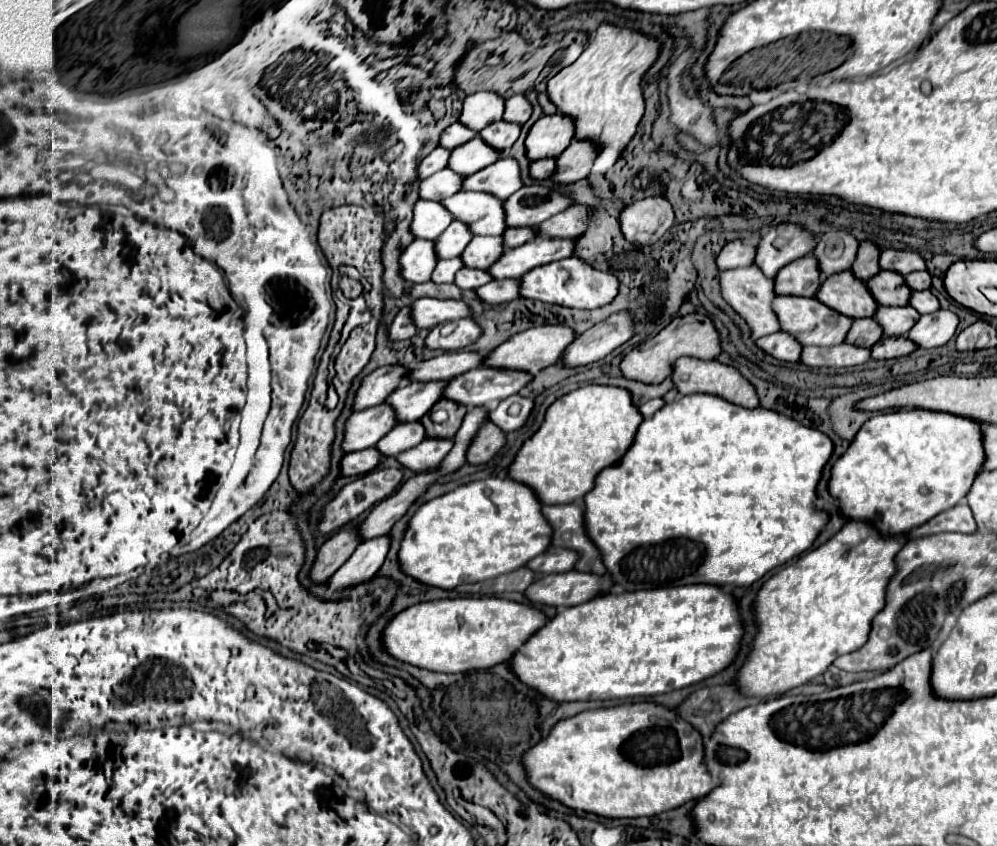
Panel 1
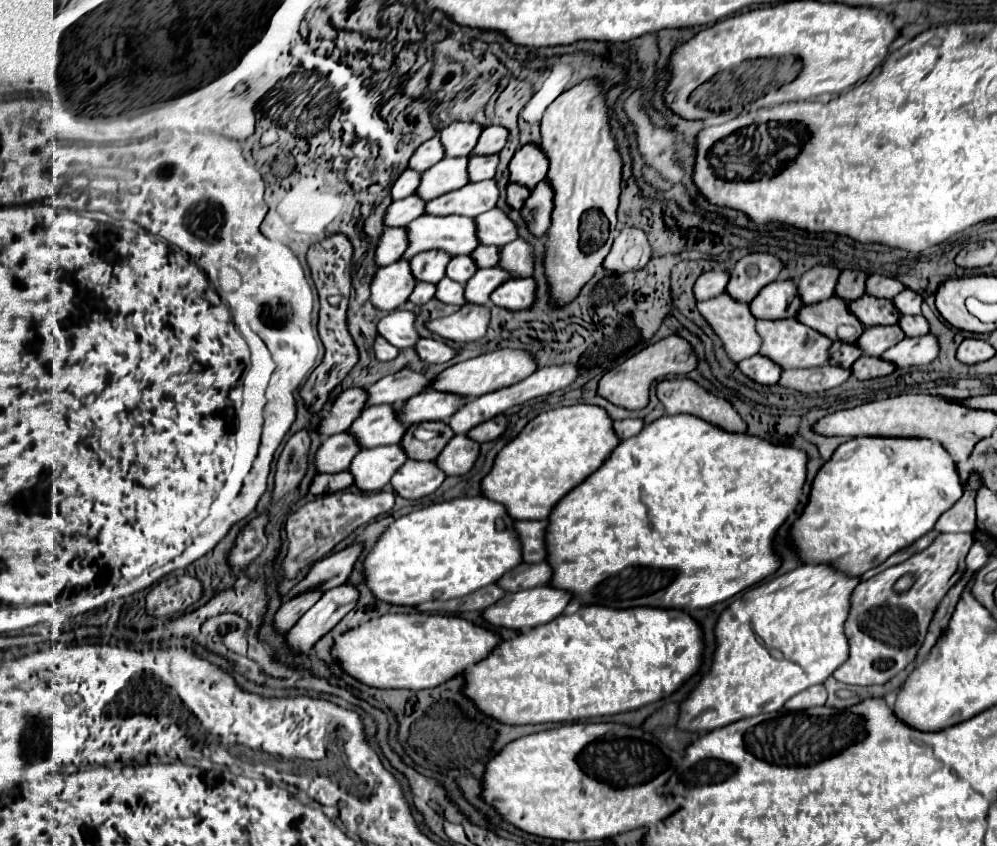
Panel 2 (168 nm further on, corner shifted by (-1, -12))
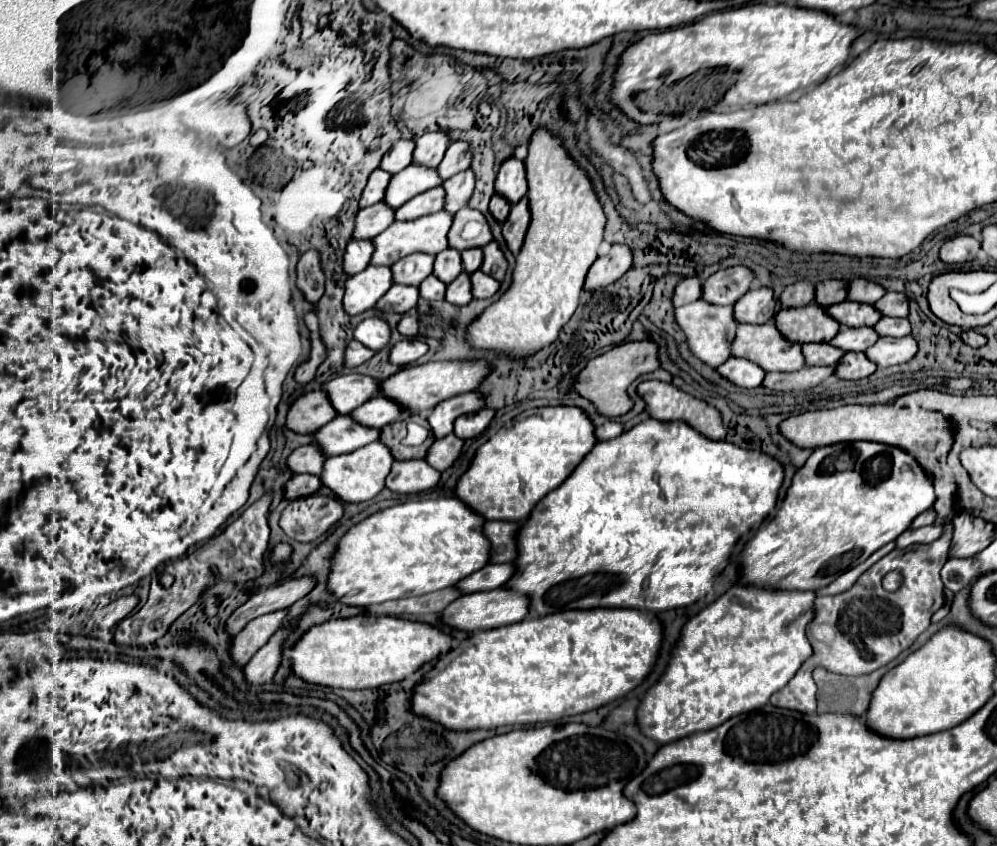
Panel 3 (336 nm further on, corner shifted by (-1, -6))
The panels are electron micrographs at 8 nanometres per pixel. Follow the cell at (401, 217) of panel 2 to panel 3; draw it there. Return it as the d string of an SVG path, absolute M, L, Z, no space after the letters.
M385 202L367 206L355 214L355 234L351 240L369 240L381 234L389 224L393 224L395 210L389 208Z

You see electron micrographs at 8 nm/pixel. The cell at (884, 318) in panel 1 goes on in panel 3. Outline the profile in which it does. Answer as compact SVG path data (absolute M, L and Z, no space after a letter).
M841 326L839 334L831 340L831 346L843 350L843 352L865 352L869 346L877 342L877 332L873 328L847 328Z

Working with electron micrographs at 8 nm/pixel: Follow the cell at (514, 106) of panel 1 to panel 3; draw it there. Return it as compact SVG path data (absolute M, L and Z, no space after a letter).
M453 142L453 146L447 146L447 156L443 156L443 162L439 168L439 178L451 178L453 174L459 174L467 170L471 164L471 152L467 142Z

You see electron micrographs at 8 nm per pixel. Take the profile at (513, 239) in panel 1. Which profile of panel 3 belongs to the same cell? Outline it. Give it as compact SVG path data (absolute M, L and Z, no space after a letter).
M469 248L465 252L461 252L461 260L463 260L463 268L467 274L475 272L477 268L481 268L481 262L483 262L483 252L481 248Z

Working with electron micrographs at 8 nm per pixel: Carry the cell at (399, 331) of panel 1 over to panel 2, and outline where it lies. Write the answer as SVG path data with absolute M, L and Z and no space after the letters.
M379 336L379 338L375 340L375 358L377 358L377 360L389 362L389 360L393 360L397 354L399 354L399 348L393 346L393 344L389 344L383 336Z

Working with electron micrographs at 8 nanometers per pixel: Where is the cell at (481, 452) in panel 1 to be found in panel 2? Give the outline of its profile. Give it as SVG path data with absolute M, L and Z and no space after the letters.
M459 434L453 436L445 450L439 454L437 464L447 476L463 476L475 466L479 452L479 442L471 440L467 434Z

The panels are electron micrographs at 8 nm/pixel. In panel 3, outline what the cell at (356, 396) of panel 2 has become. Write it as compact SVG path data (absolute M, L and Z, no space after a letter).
M323 390L299 396L287 412L287 428L297 434L313 434L337 416Z

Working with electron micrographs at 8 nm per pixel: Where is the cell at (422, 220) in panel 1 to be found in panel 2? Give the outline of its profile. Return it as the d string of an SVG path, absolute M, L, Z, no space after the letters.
M387 228L379 240L375 260L379 266L389 266L401 258L405 248L407 248L405 228Z

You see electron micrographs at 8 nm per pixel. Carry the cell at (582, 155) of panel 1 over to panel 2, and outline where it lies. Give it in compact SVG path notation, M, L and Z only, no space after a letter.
M547 180L539 182L531 196L525 200L523 216L529 222L529 230L535 236L543 236L551 226L551 208L553 208L553 190Z

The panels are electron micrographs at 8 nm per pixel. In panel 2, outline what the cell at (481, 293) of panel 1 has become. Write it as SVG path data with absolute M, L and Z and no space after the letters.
M463 304L461 310L447 318L429 322L429 328L445 340L471 342L485 336L491 320L491 310L479 304Z

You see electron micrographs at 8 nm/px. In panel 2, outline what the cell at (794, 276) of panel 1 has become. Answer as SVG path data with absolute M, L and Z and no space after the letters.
M777 280L765 286L755 300L751 302L751 312L757 318L765 320L779 320L791 318L799 312L803 302L799 302L799 292L795 280Z

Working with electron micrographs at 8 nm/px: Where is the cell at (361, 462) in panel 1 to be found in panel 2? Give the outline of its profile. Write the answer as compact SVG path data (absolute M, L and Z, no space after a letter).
M343 470L337 474L317 474L309 492L311 494L331 494L331 492L339 492L339 490L353 486L353 482L355 480L349 474L349 470Z

